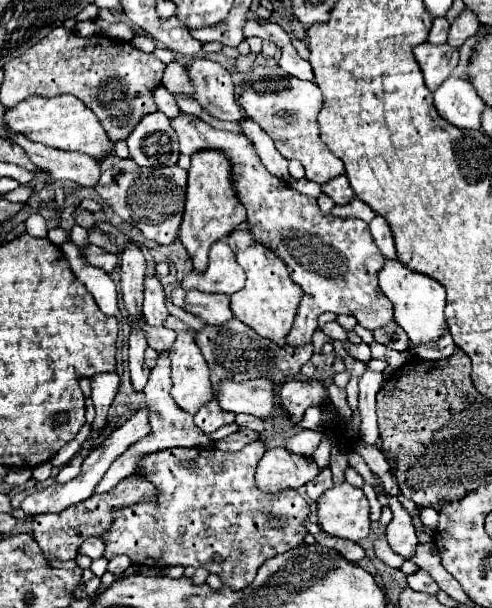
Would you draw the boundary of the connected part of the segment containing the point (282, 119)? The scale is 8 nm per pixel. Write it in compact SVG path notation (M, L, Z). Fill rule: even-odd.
M278 65L276 67L254 67L246 73L244 81L242 81L242 93L238 97L240 107L244 109L244 113L256 121L274 141L276 149L286 157L286 159L298 159L306 171L306 179L308 181L316 181L316 183L324 183L330 181L332 177L338 177L344 173L344 163L328 149L328 145L324 145L324 141L320 139L320 125L318 125L318 111L322 107L322 91L312 83L312 81L300 81L292 75L288 75L286 71L282 71Z

